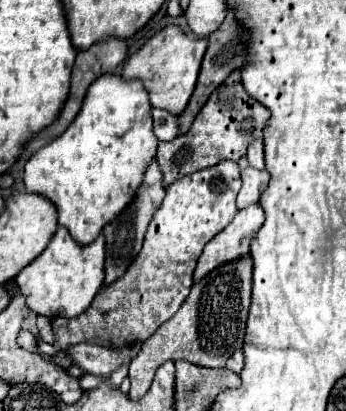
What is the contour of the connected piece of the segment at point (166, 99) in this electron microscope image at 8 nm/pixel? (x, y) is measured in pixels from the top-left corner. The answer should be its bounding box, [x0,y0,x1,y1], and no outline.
[122,25,206,115]

